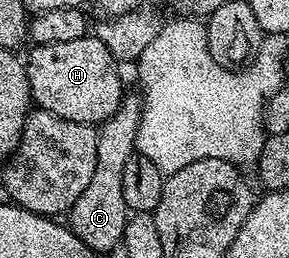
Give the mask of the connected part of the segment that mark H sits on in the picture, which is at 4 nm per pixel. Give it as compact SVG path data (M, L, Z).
M86 36L75 40L63 40L55 44L34 45L33 51L27 54L27 69L29 71L29 92L32 101L40 109L51 112L63 120L75 120L100 124L107 121L119 108L123 97L121 90L121 74L117 71L119 62L113 58L107 46L96 36Z

